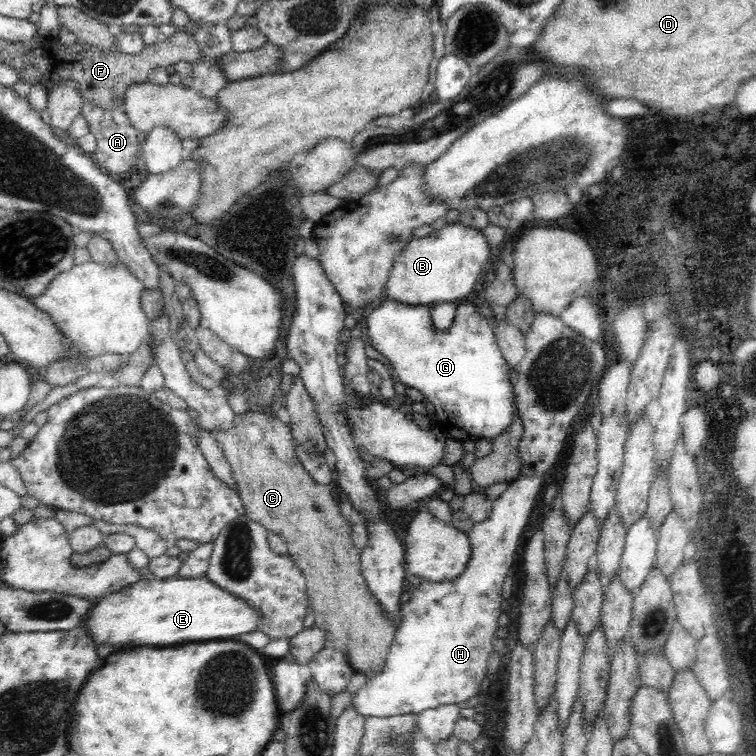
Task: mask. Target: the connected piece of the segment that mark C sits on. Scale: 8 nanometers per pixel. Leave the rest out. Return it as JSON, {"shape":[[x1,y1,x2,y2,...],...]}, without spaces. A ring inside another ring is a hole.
{"shape":[[247,411,234,416,234,426,230,430,214,430,212,435,230,463,245,514,254,522,262,523,269,533,279,534,287,542,289,556,304,573,307,597,315,616,314,626,325,632,326,646,344,653,356,672,372,678,385,666,396,628,384,616,382,607,368,588,361,567,362,551,352,543,352,524,341,515,339,500,332,495,332,487,318,484,306,471,297,457,290,428,276,415]]}

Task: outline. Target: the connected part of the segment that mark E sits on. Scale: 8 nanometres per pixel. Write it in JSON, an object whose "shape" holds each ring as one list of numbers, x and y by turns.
{"shape":[[141,578,136,584,109,594,108,597,98,598,88,614,88,637,96,644,112,644,114,650,126,646,170,646,170,644,184,644,184,642,200,642,200,640,228,640,236,634,256,632,258,626,264,624,264,615,261,614,246,599,230,594,217,583,204,578]]}

